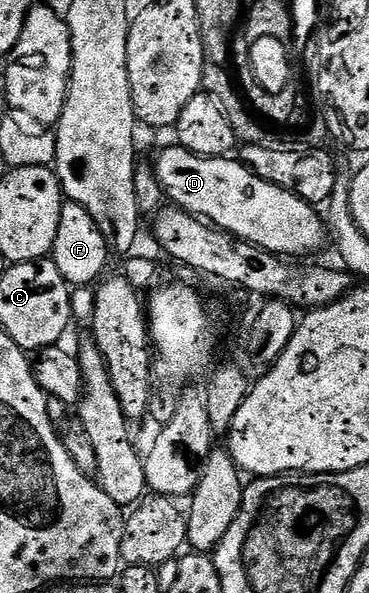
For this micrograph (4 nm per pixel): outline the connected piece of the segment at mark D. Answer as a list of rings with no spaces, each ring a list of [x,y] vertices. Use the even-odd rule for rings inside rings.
[[[172,146],[153,160],[153,167],[164,197],[174,207],[184,208],[222,232],[255,244],[266,252],[284,258],[299,258],[295,256],[307,256],[317,251],[323,239],[328,239],[324,217],[315,213],[318,212],[316,205],[307,204],[281,186],[273,186],[273,182],[257,178],[257,174],[250,172],[238,159],[195,156],[189,150]]]

